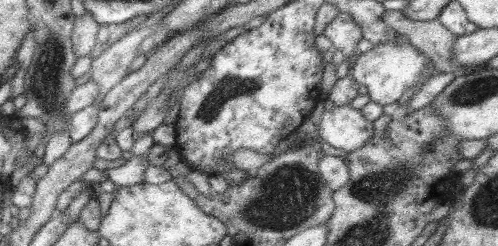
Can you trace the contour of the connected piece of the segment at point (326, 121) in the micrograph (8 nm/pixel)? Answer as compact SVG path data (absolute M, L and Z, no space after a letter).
M342 104L330 111L324 110L316 129L319 138L326 144L349 153L373 136L372 124L362 117L359 110Z

